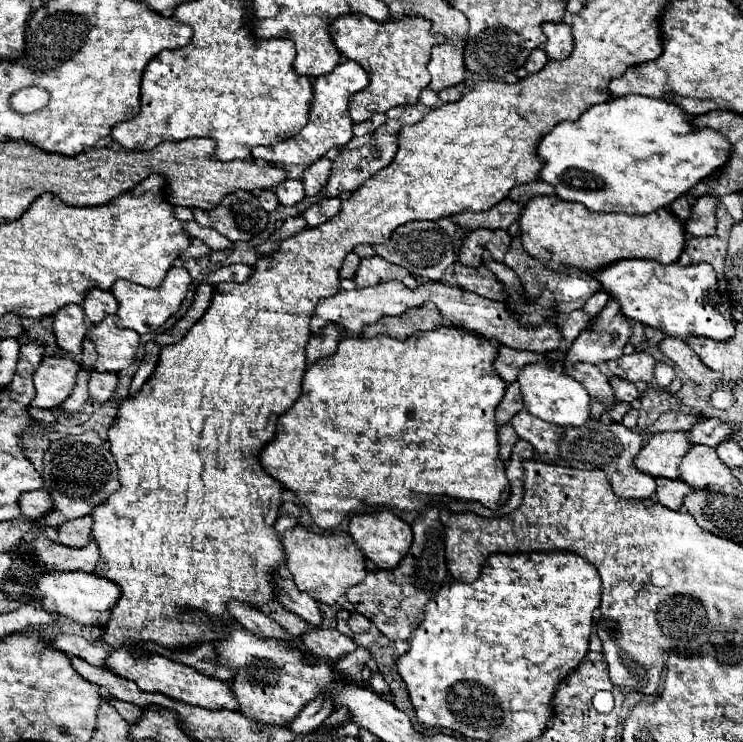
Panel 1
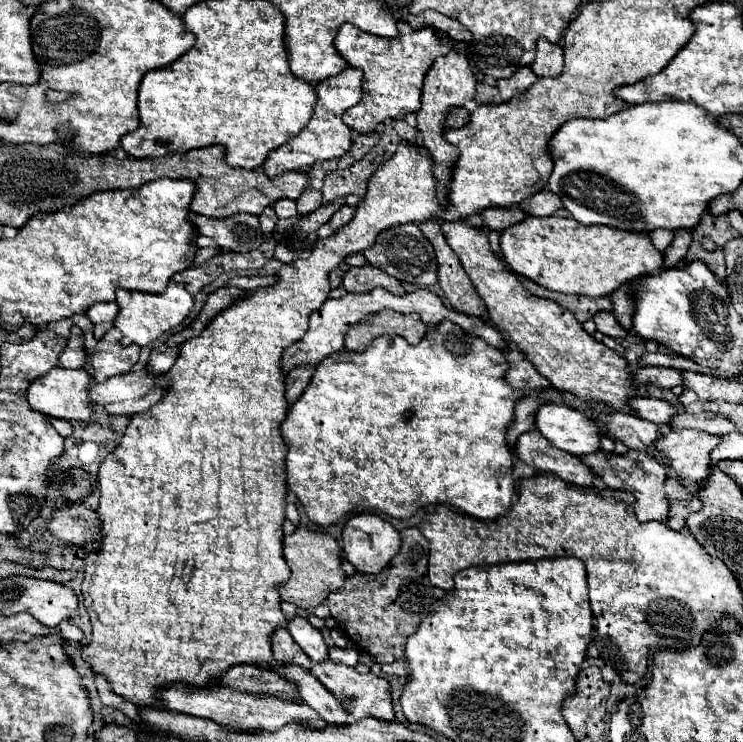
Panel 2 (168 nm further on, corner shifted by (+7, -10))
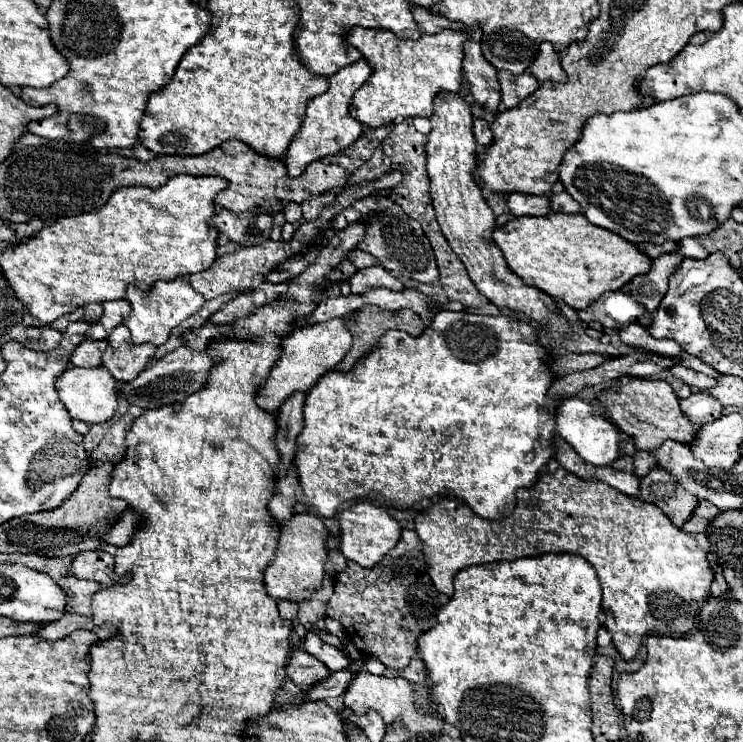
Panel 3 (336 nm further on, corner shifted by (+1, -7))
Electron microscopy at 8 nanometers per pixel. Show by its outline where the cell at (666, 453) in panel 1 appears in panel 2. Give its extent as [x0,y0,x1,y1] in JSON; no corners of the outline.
[654,430,718,482]

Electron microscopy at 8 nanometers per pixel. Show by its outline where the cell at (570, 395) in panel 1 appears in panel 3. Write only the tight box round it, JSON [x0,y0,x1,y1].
[556,397,620,465]

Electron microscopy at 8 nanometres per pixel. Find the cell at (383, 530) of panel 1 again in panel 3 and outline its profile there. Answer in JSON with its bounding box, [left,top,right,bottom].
[338,501,402,567]

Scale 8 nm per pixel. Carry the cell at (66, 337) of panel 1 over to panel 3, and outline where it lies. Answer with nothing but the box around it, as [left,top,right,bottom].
[70,341,106,367]

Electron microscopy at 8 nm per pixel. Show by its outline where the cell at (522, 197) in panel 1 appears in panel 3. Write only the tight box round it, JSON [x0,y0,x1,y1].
[550,191,580,213]

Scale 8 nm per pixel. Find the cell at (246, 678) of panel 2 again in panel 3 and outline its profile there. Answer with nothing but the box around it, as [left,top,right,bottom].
[304,669,354,709]

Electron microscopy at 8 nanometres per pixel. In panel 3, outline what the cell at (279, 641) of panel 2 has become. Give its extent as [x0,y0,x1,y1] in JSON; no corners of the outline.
[286,649,330,693]

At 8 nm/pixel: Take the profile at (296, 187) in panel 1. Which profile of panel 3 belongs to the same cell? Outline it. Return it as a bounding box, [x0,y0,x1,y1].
[284,203,302,225]

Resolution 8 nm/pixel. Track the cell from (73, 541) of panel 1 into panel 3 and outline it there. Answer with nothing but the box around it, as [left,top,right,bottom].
[72,551,130,585]

